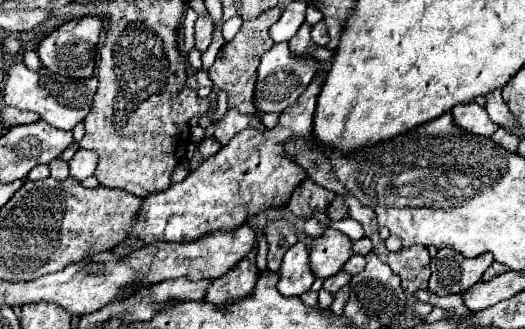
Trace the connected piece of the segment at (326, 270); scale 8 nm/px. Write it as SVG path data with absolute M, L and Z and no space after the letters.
M325 229L325 233L317 237L311 247L309 253L311 271L319 279L327 279L339 273L351 255L353 255L353 241L337 229Z

